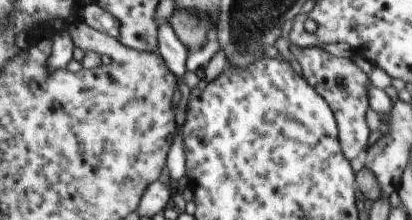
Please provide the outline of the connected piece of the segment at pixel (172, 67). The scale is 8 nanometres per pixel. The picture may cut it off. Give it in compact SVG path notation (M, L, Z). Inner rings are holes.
M164 21L157 23L157 54L165 62L165 66L169 68L170 73L177 79L178 93L180 101L176 102L174 111L178 111L178 128L182 128L185 121L185 109L187 107L187 99L191 88L185 84L184 61L188 53L187 49L178 41L174 35L173 29Z

